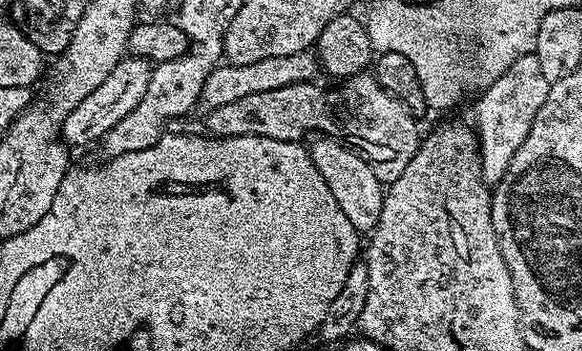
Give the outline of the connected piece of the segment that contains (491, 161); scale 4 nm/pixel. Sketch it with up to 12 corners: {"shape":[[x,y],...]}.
{"shape":[[533,52],[475,99],[485,182],[504,179],[549,85]]}

